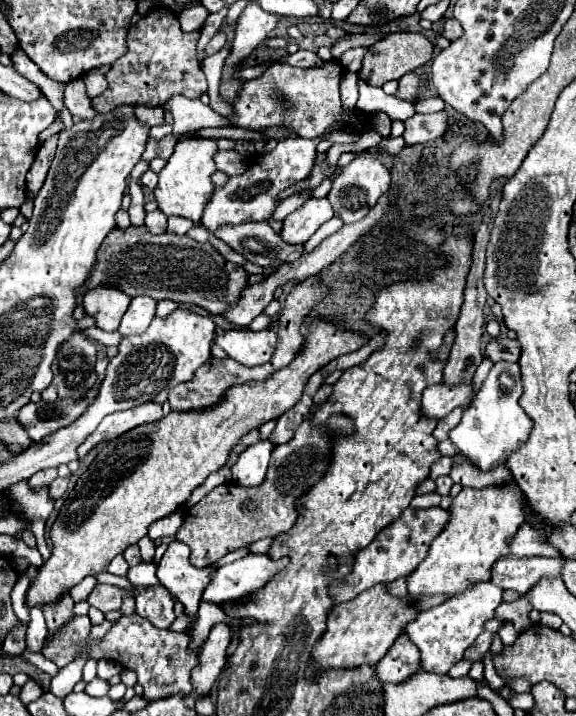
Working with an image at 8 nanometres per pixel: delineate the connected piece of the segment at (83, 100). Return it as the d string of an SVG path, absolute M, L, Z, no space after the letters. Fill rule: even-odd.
M76 78L74 82L68 82L64 88L64 104L66 108L80 118L94 118L96 112L90 106L90 98L86 98L86 86L82 78Z

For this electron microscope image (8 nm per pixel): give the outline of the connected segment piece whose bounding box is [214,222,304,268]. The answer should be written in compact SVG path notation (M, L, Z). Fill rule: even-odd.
M246 222L242 226L222 226L214 232L216 238L230 244L246 260L260 264L262 268L272 264L294 262L302 256L304 246L286 244L268 222Z

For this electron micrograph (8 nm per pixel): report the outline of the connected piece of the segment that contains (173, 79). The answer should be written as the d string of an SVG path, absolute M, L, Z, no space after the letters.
M162 6L154 8L148 16L142 16L134 26L130 26L128 52L122 58L118 58L106 72L108 88L100 96L92 98L94 110L106 112L124 104L162 106L176 94L182 94L190 100L196 100L202 94L206 94L208 82L196 58L198 38L200 38L198 30L190 34L182 32L174 12Z

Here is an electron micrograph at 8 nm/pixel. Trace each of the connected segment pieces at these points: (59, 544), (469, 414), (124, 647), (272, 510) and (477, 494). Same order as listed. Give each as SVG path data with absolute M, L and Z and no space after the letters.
M314 320L302 352L268 380L232 386L226 398L210 410L170 412L158 422L138 426L108 442L78 478L50 526L52 556L38 568L38 576L26 594L26 606L44 608L46 604L54 604L56 598L68 594L86 576L106 572L114 556L122 554L130 544L138 544L152 522L176 512L208 474L220 470L244 434L290 410L316 370L342 354L358 350L362 344L366 344L366 338L360 334Z
M496 362L488 372L488 378L484 380L480 392L476 394L472 406L464 412L462 422L454 430L450 430L450 440L464 456L474 460L480 470L492 470L494 462L500 456L510 456L526 442L532 430L532 422L530 416L518 404L522 392L524 388L520 366L514 362Z
M138 614L122 616L102 640L92 641L88 656L94 660L114 660L122 668L130 668L138 674L138 682L144 686L148 700L174 696L178 692L190 694L190 672L198 664L198 650L188 652L190 634L160 630Z
M333 414L328 419L326 426L314 426L306 420L300 426L300 434L296 430L294 438L288 444L276 446L270 458L270 466L266 478L260 486L242 488L226 482L206 494L198 504L190 508L190 518L186 514L182 528L178 530L176 538L190 546L190 562L196 568L212 566L224 554L234 552L238 548L250 546L256 540L278 536L296 522L298 514L294 510L294 502L314 486L326 472L330 464L330 431L341 430L339 434L351 434L354 423L351 418L343 414Z
M514 482L510 486L488 486L482 490L462 488L448 508L448 526L444 526L442 534L434 538L426 560L420 562L408 578L410 596L456 596L478 582L488 582L494 562L510 554L510 538L514 538L518 526L526 520L520 496L522 494Z

